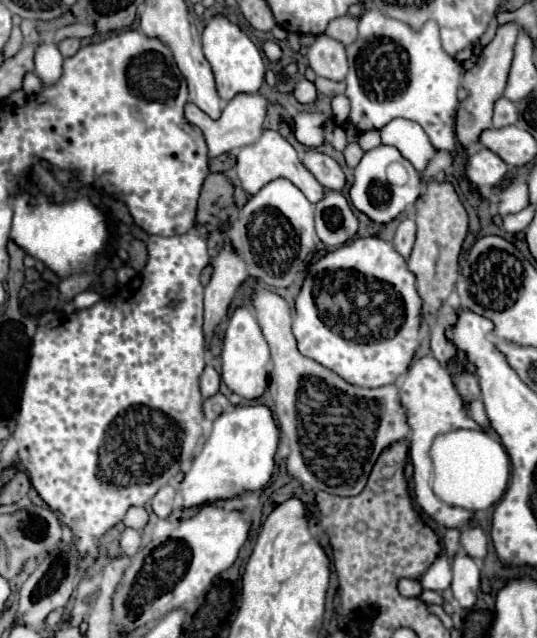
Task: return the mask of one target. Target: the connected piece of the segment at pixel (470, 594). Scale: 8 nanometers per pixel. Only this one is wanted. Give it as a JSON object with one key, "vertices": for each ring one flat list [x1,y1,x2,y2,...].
{"vertices":[[462,549,452,563,452,591,462,609,472,609,480,587,480,569]]}

